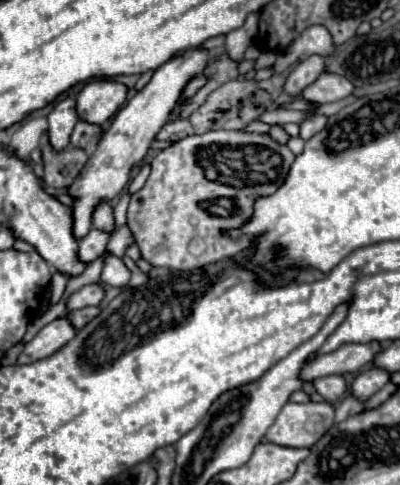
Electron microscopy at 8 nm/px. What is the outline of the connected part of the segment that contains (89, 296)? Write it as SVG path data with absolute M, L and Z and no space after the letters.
M84 285L82 289L78 289L76 293L72 293L66 301L66 309L74 311L74 309L82 309L88 305L98 305L104 299L104 289L100 285Z

